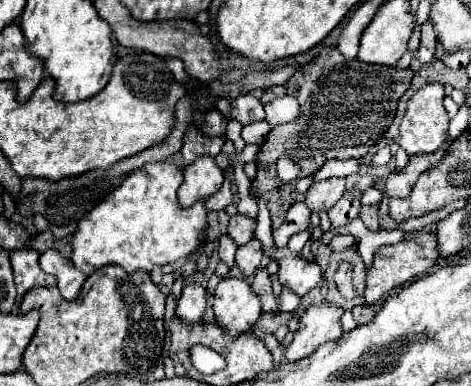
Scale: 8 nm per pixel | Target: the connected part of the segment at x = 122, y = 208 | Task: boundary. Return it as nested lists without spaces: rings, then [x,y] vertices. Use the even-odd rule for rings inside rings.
[[[146,163],[136,173],[128,175],[124,183],[110,193],[100,205],[96,205],[88,217],[78,223],[72,239],[72,263],[86,275],[92,275],[104,265],[120,265],[128,273],[138,269],[148,271],[152,265],[166,265],[178,259],[188,259],[198,251],[200,233],[208,225],[204,203],[192,205],[192,209],[180,209],[176,191],[183,182],[183,172],[172,163]]]

